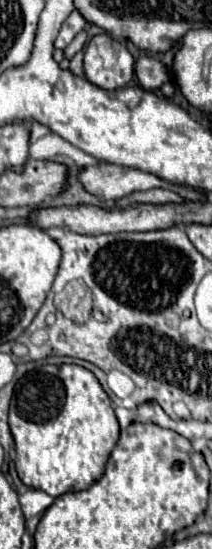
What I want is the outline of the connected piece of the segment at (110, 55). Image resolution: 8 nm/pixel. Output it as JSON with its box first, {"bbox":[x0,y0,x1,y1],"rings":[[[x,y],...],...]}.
{"bbox":[83,33,133,89],"rings":[[[105,33],[95,35],[85,47],[83,71],[101,89],[121,89],[133,79],[133,57],[117,39]]]}

